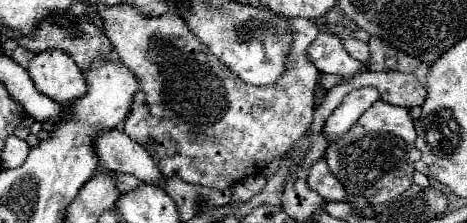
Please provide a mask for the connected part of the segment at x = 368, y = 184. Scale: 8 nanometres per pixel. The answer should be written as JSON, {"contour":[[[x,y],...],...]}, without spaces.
{"contour":[[[376,101],[340,139],[340,145],[326,149],[326,161],[350,195],[366,197],[372,205],[386,203],[404,193],[412,183],[414,161],[420,157],[414,139],[416,129],[408,109]]]}

